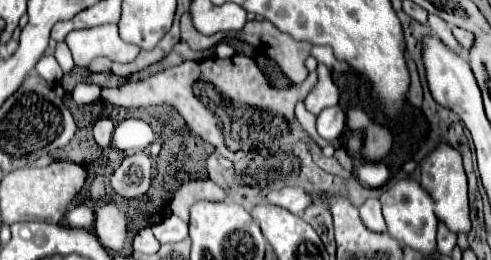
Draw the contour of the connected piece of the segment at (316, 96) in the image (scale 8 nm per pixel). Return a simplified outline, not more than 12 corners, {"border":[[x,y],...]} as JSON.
{"border":[[318,64],[318,84],[304,104],[312,114],[336,106],[340,92],[330,70]]}

